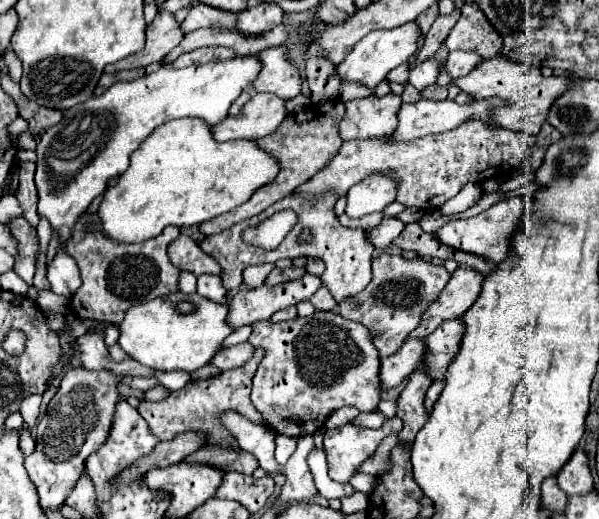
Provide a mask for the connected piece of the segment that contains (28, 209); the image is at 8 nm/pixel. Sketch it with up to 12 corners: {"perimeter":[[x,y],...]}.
{"perimeter":[[34,162],[20,164],[20,186],[16,198],[24,218],[36,230]]}

